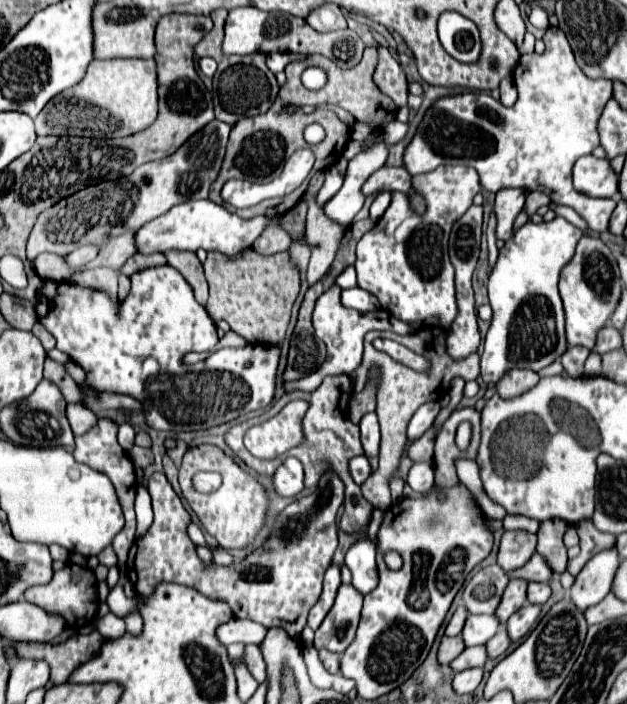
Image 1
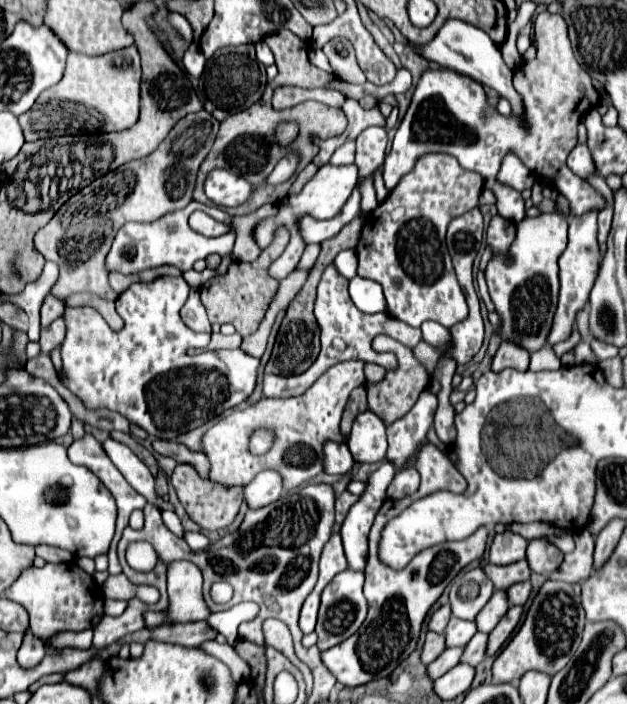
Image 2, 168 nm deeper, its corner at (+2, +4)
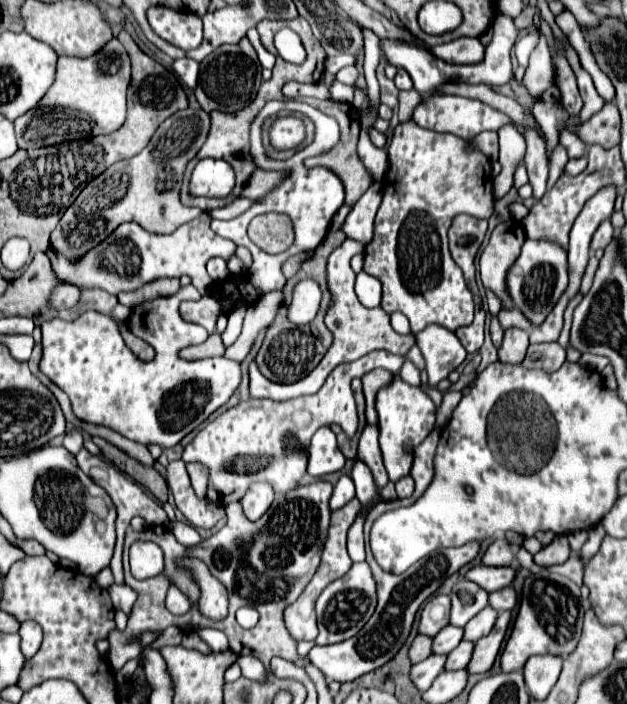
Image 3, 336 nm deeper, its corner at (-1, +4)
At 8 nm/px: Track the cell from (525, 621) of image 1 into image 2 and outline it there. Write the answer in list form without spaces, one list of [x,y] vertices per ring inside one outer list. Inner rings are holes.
[[[510,607],[508,613],[500,619],[500,623],[496,625],[496,629],[490,633],[490,639],[488,639],[488,655],[494,655],[504,643],[506,639],[512,635],[512,631],[516,629],[516,625],[520,623],[520,617],[522,617],[522,611],[524,607]]]

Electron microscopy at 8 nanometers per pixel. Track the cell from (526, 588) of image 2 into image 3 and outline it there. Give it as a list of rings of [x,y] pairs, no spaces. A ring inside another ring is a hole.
[[[505,587],[495,593],[489,593],[489,605],[495,611],[511,611],[515,607],[515,603],[517,603],[517,595],[515,595],[513,587]]]

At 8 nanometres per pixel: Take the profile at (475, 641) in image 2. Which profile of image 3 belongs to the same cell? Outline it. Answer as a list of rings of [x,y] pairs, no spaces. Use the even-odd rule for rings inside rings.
[[[461,641],[461,645],[457,645],[457,649],[453,649],[453,653],[447,655],[447,663],[445,663],[445,671],[455,671],[455,669],[463,669],[473,653],[473,643],[469,641]]]

